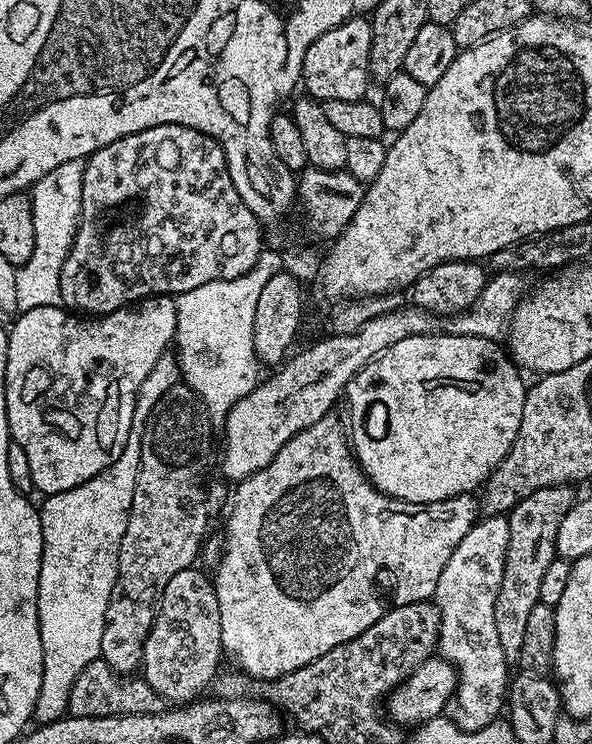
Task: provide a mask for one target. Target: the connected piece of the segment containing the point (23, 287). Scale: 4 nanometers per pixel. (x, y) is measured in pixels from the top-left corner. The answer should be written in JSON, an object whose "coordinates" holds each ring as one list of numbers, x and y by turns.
{"coordinates":[[67,160,62,166,54,166,30,189,32,213,34,214,34,254,15,272,14,292,17,295,19,313,38,309,39,306,59,307,61,298,62,266,72,249,76,227,80,224,82,202,82,178,84,164]]}

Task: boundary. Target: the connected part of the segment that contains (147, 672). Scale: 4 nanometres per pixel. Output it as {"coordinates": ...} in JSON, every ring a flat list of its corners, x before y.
{"coordinates":[[193,566,178,570,178,574,166,582,156,609,156,620,144,643,142,678,168,702,192,702,203,697,211,684,213,687,221,671,220,656,225,655,220,641,222,622,216,585,209,573,207,576,198,569]]}

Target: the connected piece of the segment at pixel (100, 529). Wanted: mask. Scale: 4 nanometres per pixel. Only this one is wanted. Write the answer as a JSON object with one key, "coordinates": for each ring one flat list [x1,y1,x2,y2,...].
{"coordinates":[[175,351,162,353,158,362,154,362,154,370,146,374,142,386,136,391,134,418,130,426,130,434,122,454,102,474,94,474,82,486,74,486,74,490,66,490,62,494,44,496,39,505,40,525,42,526,42,562,38,574,38,622,42,638,42,690,38,694,38,702,32,715,37,725,49,724,60,719,66,712,66,694,70,686,74,686,74,678,90,666,90,662,100,659,102,650,102,630,106,626,106,606,110,606,110,594,114,590,114,582,118,578,118,554,122,546,122,538,126,534,126,526,130,518,130,510,136,493,136,479,140,473,140,455,142,454,141,432,148,422,156,403,164,397,172,387,181,383,180,364,176,360]]}

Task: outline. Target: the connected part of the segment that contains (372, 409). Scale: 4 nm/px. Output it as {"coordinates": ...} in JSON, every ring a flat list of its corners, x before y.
{"coordinates":[[477,336,402,338,402,342,394,342,394,346,390,346,382,355,375,356,344,389,342,400,343,403,348,403,346,435,352,445,352,455,364,475,368,477,368,481,383,496,393,496,395,500,411,504,433,504,449,500,451,496,475,493,484,481,496,471,497,466,504,461,506,454,512,449,512,443,518,434,518,426,522,422,522,406,526,391,526,383,524,384,523,378,525,379,521,369,512,363,507,351,495,340,487,340]]}

